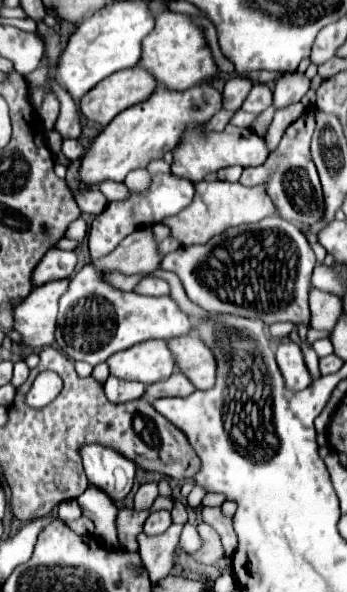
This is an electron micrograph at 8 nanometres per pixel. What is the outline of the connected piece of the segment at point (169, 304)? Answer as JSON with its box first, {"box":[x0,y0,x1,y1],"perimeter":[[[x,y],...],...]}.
{"box":[57,264,195,366],"perimeter":[[[85,264],[71,280],[69,290],[59,300],[57,346],[73,360],[89,362],[91,366],[107,360],[111,354],[133,344],[161,338],[173,340],[187,336],[195,324],[179,308],[171,296],[143,296],[137,292],[117,292],[105,284],[91,264]]]}

